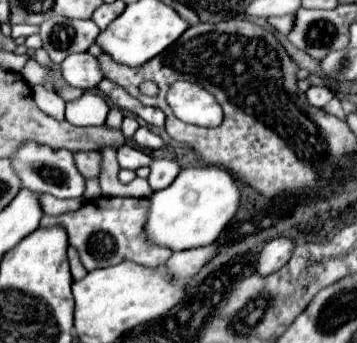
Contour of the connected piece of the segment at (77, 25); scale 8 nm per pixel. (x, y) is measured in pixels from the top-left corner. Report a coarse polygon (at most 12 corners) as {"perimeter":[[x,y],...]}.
{"perimeter":[[52,16],[40,24],[42,46],[60,64],[96,40],[92,20]]}

